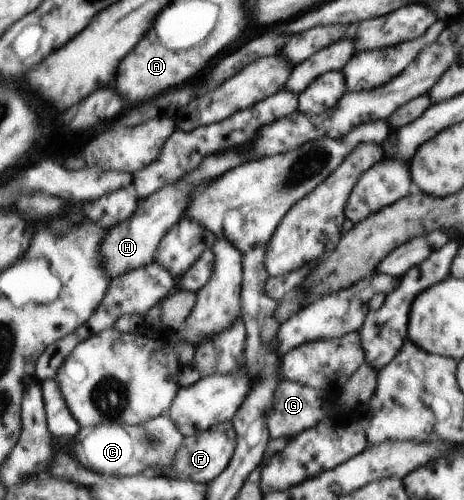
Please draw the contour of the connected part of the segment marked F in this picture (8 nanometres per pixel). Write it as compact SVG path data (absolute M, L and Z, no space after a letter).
M231 421L218 423L209 429L200 430L193 436L186 436L183 439L177 455L175 455L175 463L173 469L175 471L167 471L163 473L169 479L191 480L195 483L209 483L217 478L219 474L230 463L235 449L235 432Z

